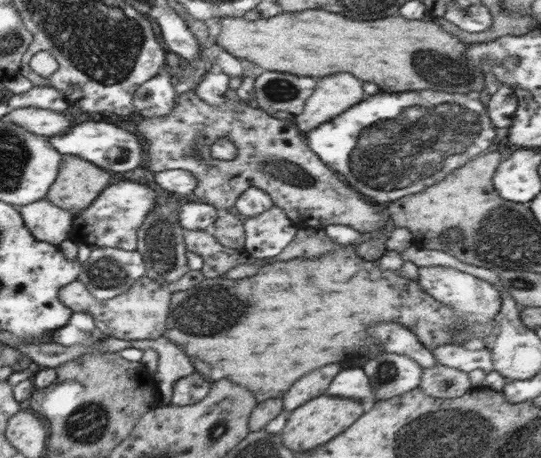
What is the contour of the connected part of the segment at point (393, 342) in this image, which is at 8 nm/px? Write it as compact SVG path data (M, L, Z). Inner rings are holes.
M375 323L365 329L373 339L383 343L385 352L407 355L415 360L421 368L437 365L434 355L425 348L416 335L405 325L398 323Z

